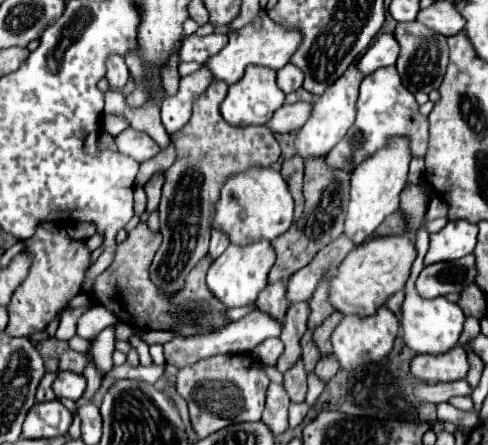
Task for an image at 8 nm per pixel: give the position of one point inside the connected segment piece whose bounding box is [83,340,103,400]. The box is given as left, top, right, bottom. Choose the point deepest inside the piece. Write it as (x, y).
(94, 378)

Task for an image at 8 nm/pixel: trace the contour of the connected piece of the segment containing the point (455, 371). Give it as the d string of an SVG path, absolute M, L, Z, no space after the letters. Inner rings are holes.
M461 346L445 354L417 354L411 360L411 374L421 382L455 382L469 372L467 352Z

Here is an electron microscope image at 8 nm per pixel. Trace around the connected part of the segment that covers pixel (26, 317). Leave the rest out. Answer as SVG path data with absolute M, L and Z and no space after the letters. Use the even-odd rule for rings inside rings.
M45 222L41 230L29 240L25 240L23 254L29 256L31 266L27 278L21 282L21 286L13 292L11 304L7 306L9 312L9 336L31 336L37 332L43 332L45 326L57 318L57 314L79 294L79 288L85 280L85 270L89 266L91 252L87 250L85 242L71 240L63 226Z

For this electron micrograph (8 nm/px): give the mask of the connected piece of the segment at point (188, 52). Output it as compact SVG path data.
M189 34L185 36L185 42L181 46L181 60L183 62L207 62L213 54L217 54L225 44L227 44L225 34L209 34L209 36L199 36L199 34Z

